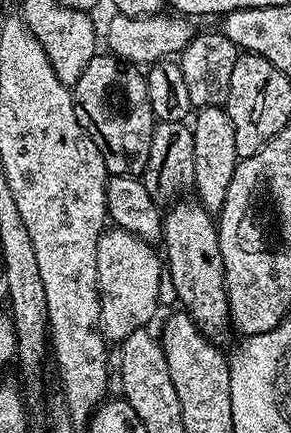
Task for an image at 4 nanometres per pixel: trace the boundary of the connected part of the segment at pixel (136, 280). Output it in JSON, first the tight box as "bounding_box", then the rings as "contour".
{"bounding_box":[98,230,164,341],"contour":[[[103,230],[98,239],[98,296],[102,306],[102,334],[110,341],[121,341],[128,333],[146,327],[149,319],[158,311],[158,294],[164,287],[164,263],[154,252],[151,244],[145,243],[127,231]]]}

